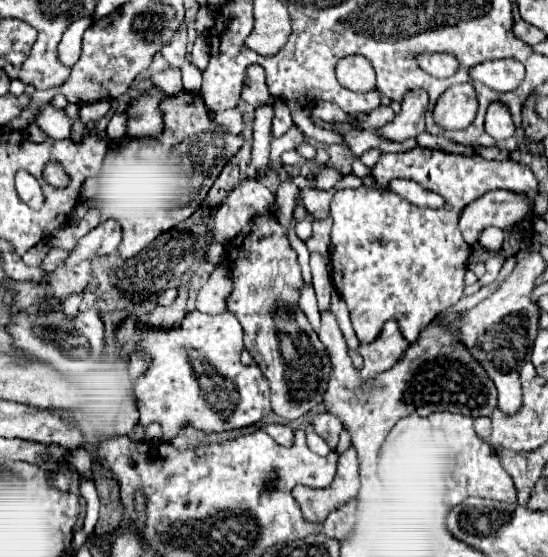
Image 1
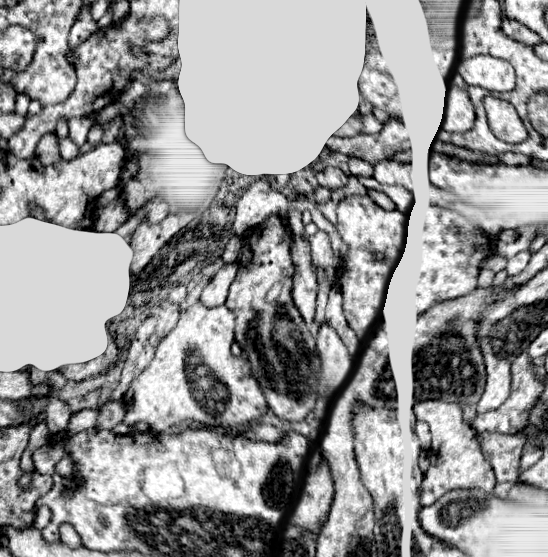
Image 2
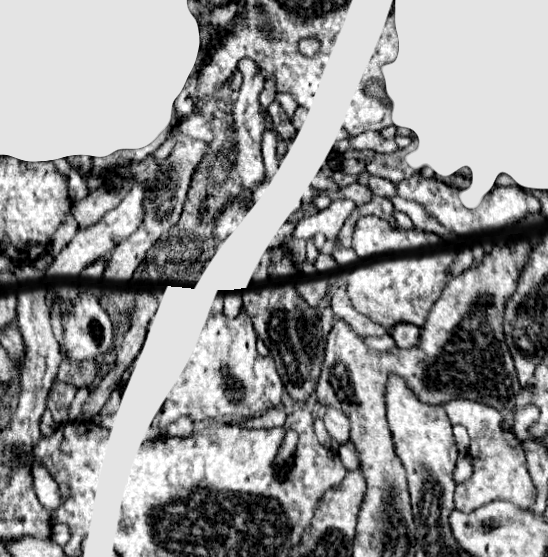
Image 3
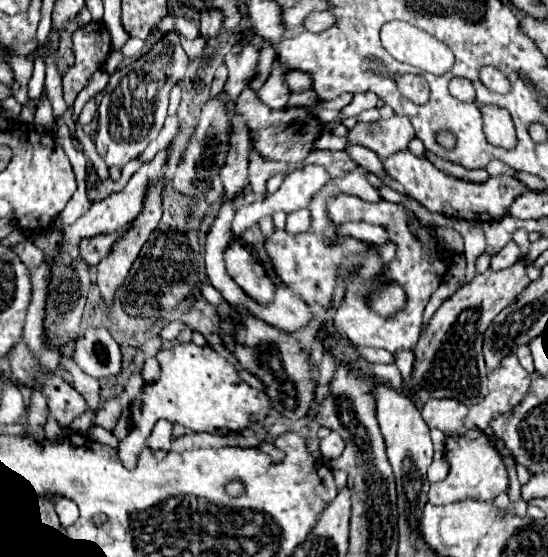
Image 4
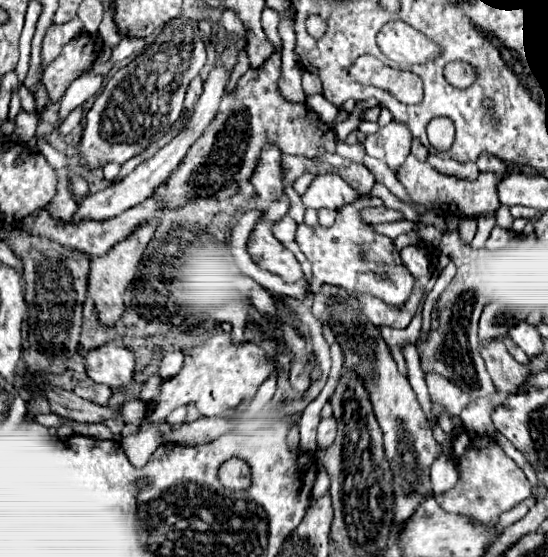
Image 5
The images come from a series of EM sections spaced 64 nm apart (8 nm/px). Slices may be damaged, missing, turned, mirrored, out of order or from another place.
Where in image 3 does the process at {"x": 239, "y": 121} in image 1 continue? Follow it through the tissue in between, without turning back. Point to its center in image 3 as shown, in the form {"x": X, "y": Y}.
{"x": 196, "y": 126}

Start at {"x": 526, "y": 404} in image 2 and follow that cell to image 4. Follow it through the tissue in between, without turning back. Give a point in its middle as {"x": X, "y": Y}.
{"x": 508, "y": 385}

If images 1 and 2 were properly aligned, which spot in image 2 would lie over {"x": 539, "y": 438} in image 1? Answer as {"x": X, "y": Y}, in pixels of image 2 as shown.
{"x": 523, "y": 426}

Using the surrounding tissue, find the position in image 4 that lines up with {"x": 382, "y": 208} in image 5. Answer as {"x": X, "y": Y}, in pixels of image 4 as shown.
{"x": 371, "y": 203}

